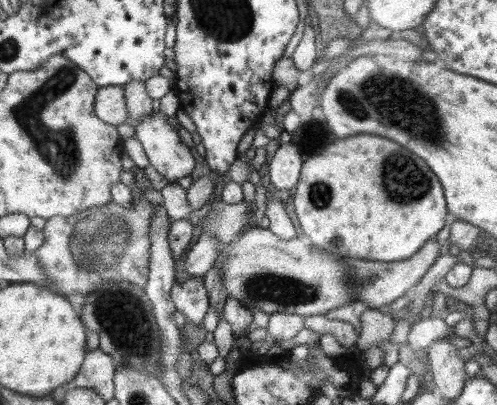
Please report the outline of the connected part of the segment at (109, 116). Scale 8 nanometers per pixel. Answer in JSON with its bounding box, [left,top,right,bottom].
[94,85,129,127]

